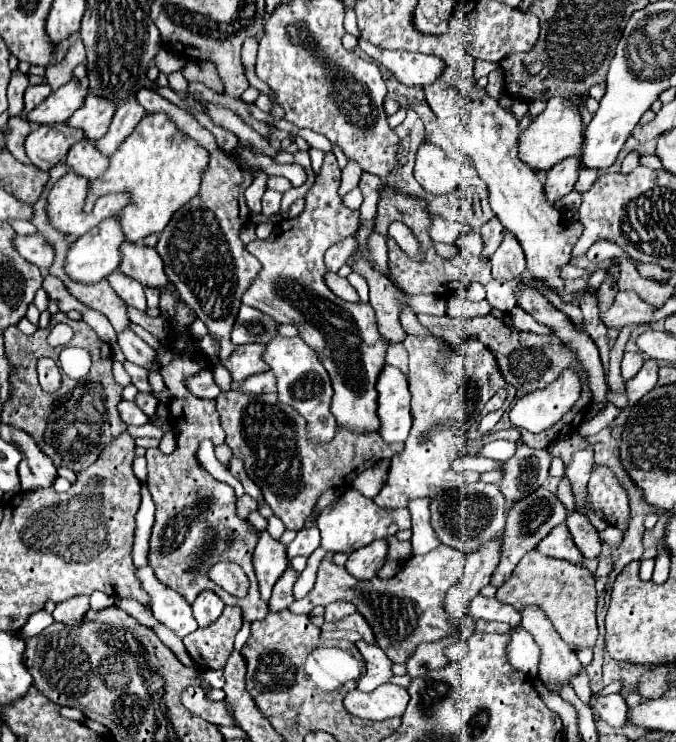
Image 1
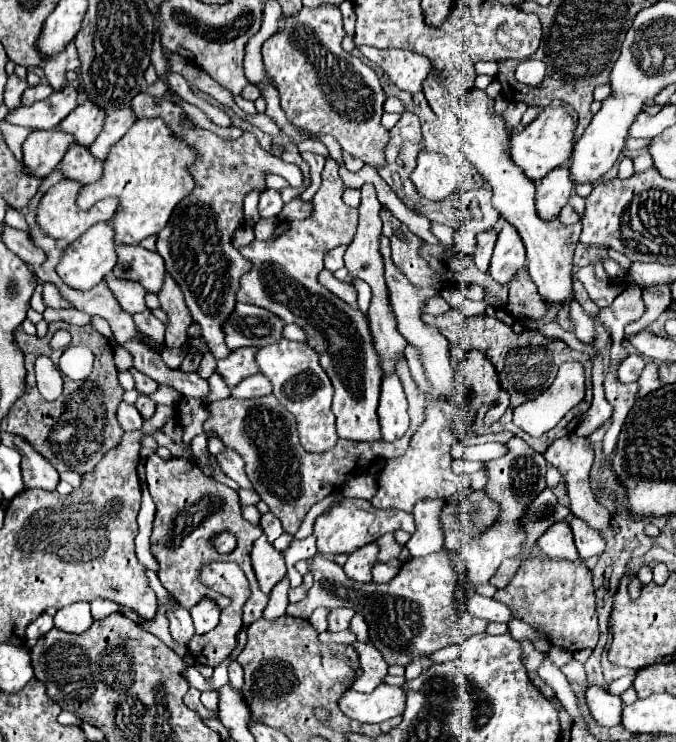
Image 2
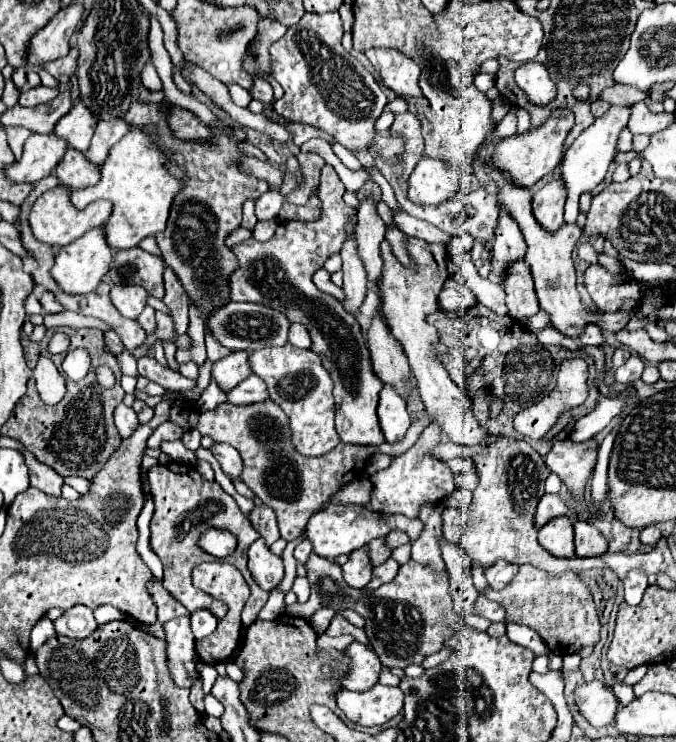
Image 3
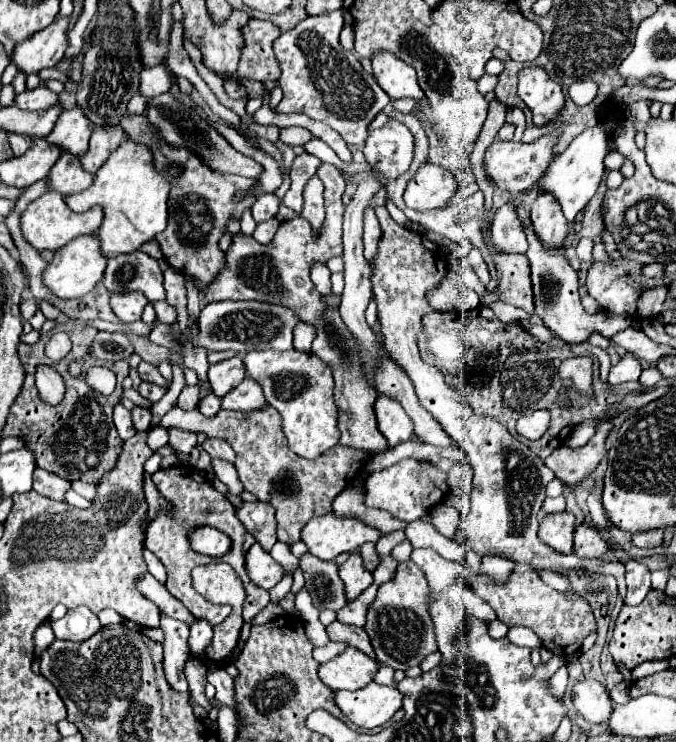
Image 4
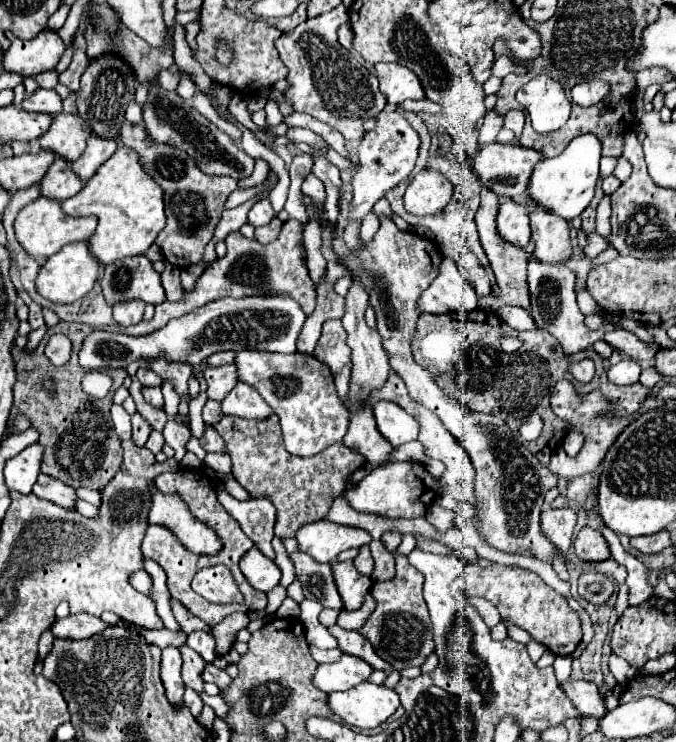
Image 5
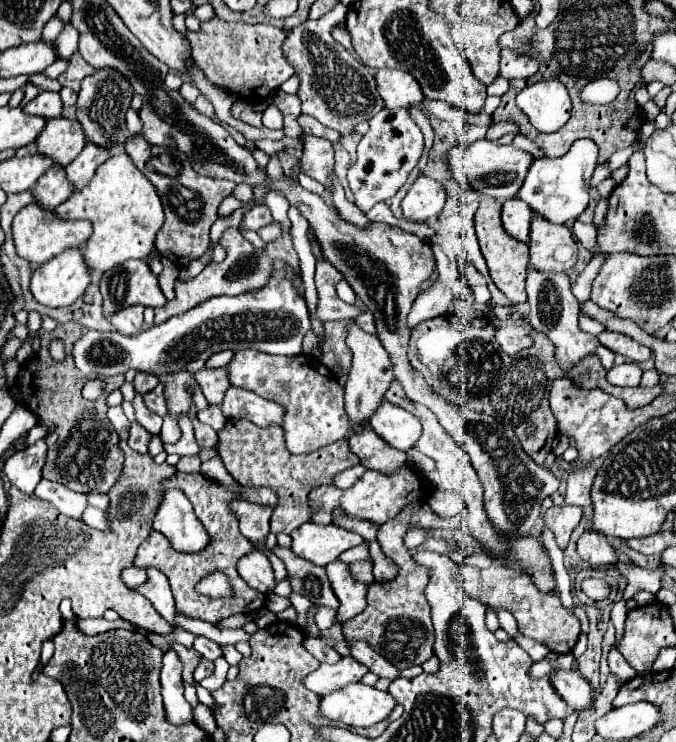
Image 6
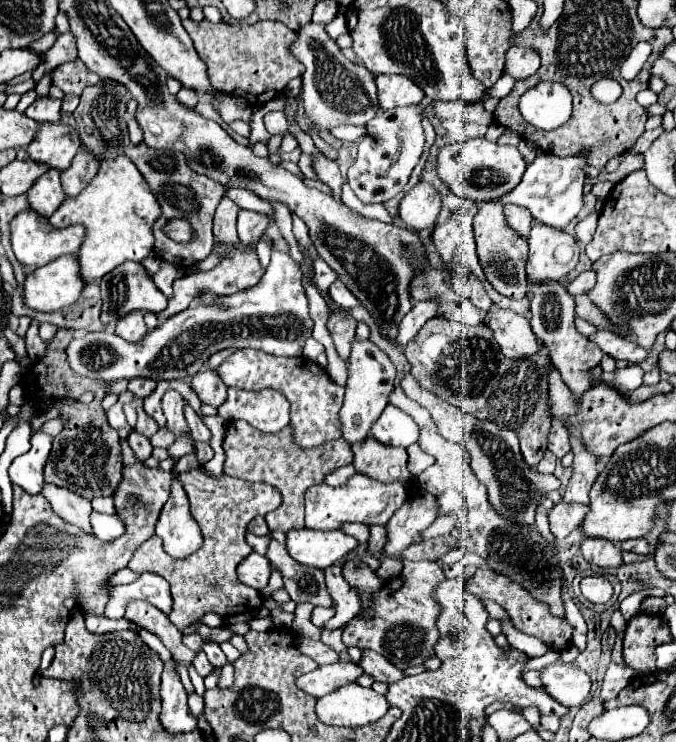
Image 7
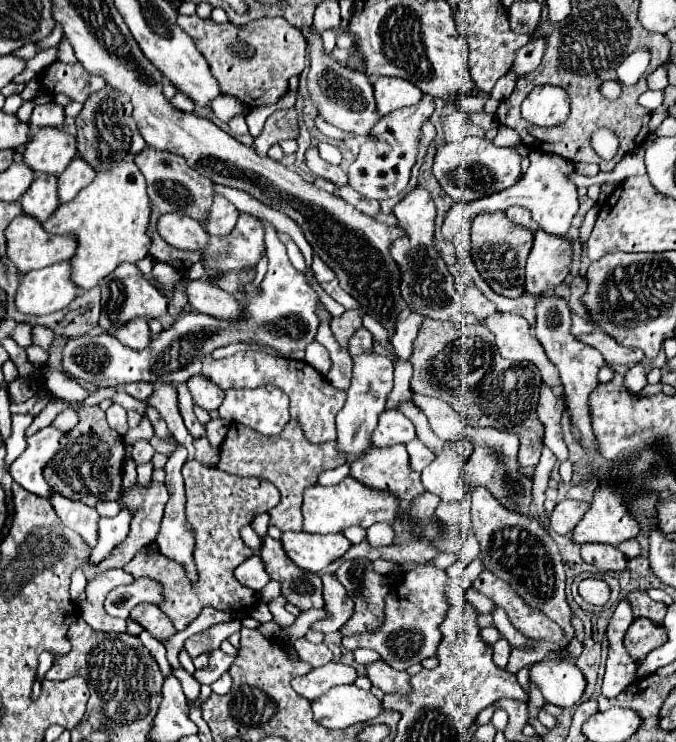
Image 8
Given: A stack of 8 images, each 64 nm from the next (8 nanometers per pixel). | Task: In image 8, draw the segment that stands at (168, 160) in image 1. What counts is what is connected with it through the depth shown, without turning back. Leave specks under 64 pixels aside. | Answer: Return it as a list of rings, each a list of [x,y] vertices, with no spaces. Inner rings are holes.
[[[116,162],[110,170],[100,170],[92,184],[68,204],[60,204],[56,212],[42,224],[52,234],[76,234],[78,248],[72,256],[72,280],[82,290],[94,288],[122,262],[138,262],[150,250],[148,220],[152,204],[146,192],[146,180],[134,162]]]

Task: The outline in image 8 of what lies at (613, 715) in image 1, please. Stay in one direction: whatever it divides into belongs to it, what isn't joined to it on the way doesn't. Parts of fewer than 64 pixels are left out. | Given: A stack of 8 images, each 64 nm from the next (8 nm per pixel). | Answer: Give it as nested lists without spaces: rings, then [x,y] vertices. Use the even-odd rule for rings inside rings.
[[[562,658],[536,662],[530,670],[530,680],[540,686],[544,700],[562,708],[576,706],[588,684],[580,668]]]

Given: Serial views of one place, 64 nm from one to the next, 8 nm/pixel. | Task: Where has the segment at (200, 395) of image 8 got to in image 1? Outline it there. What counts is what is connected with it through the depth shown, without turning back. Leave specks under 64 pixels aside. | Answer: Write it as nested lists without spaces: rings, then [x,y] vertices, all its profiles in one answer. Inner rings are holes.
[[[254,342],[254,344],[238,346],[232,352],[232,356],[228,360],[224,360],[228,370],[232,372],[232,380],[242,382],[252,374],[268,370],[268,364],[264,362],[264,352],[266,352],[266,344]]]

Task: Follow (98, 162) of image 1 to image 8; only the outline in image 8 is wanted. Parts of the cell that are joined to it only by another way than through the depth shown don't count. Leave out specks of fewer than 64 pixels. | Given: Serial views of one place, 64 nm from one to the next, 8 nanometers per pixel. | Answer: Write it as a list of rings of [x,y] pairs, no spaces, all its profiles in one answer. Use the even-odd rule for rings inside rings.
[[[40,174],[34,178],[32,186],[20,198],[24,214],[34,216],[40,222],[44,222],[44,220],[48,220],[48,216],[52,216],[52,212],[60,204],[56,180],[58,180],[56,176],[48,176],[48,174]]]

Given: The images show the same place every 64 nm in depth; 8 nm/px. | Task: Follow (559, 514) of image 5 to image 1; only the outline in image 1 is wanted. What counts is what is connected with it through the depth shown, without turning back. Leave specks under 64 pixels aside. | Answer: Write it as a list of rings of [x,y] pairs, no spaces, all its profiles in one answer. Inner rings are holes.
[[[564,524],[556,526],[536,548],[540,554],[550,556],[550,558],[560,558],[560,560],[568,560],[572,564],[580,564],[582,562],[582,554],[576,548],[576,544],[572,542],[568,530],[564,528]]]

